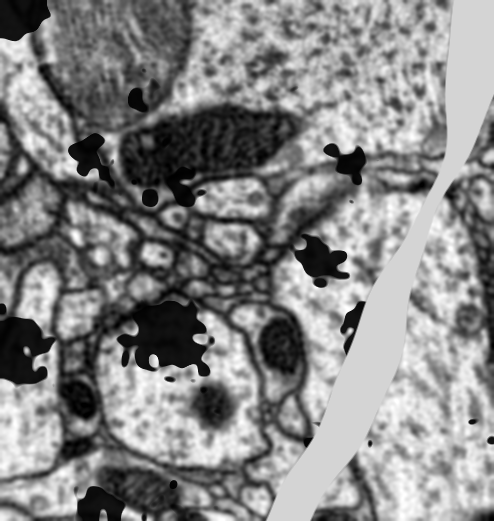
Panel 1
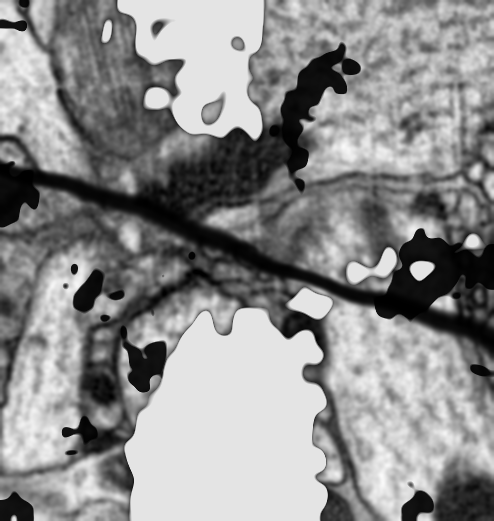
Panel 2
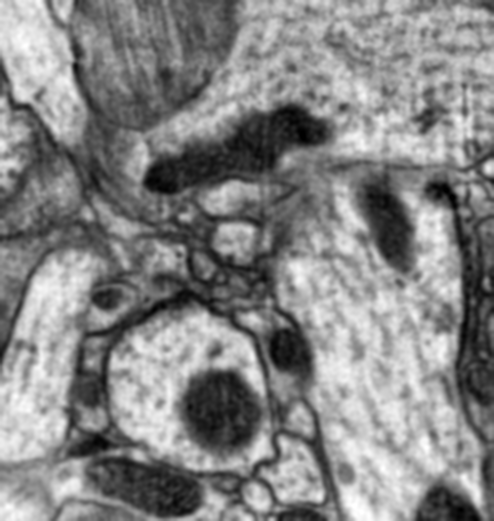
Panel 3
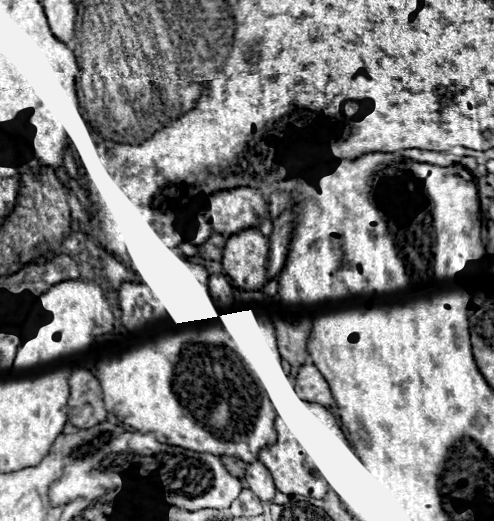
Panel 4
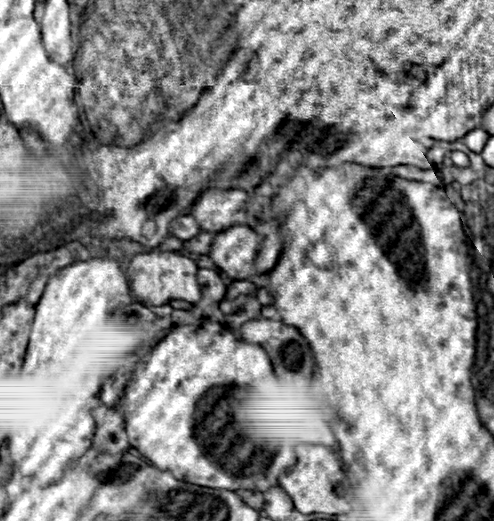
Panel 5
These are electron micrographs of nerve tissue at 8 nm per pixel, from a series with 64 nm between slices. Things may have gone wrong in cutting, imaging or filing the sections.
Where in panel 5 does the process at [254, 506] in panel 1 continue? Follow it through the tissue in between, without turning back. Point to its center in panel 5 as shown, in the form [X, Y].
[277, 501]

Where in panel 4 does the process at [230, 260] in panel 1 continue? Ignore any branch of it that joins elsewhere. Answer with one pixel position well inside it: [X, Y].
[245, 257]

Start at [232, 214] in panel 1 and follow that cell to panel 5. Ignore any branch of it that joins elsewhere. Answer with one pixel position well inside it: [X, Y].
[215, 210]

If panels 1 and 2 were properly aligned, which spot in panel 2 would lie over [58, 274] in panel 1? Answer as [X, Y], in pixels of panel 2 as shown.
[87, 261]

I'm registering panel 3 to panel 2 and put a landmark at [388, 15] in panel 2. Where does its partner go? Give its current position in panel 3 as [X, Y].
[406, 13]

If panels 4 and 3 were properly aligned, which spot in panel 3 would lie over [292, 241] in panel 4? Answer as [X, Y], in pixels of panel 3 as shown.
[281, 228]

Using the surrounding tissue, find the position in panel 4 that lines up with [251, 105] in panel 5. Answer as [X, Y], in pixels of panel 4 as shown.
[256, 96]

